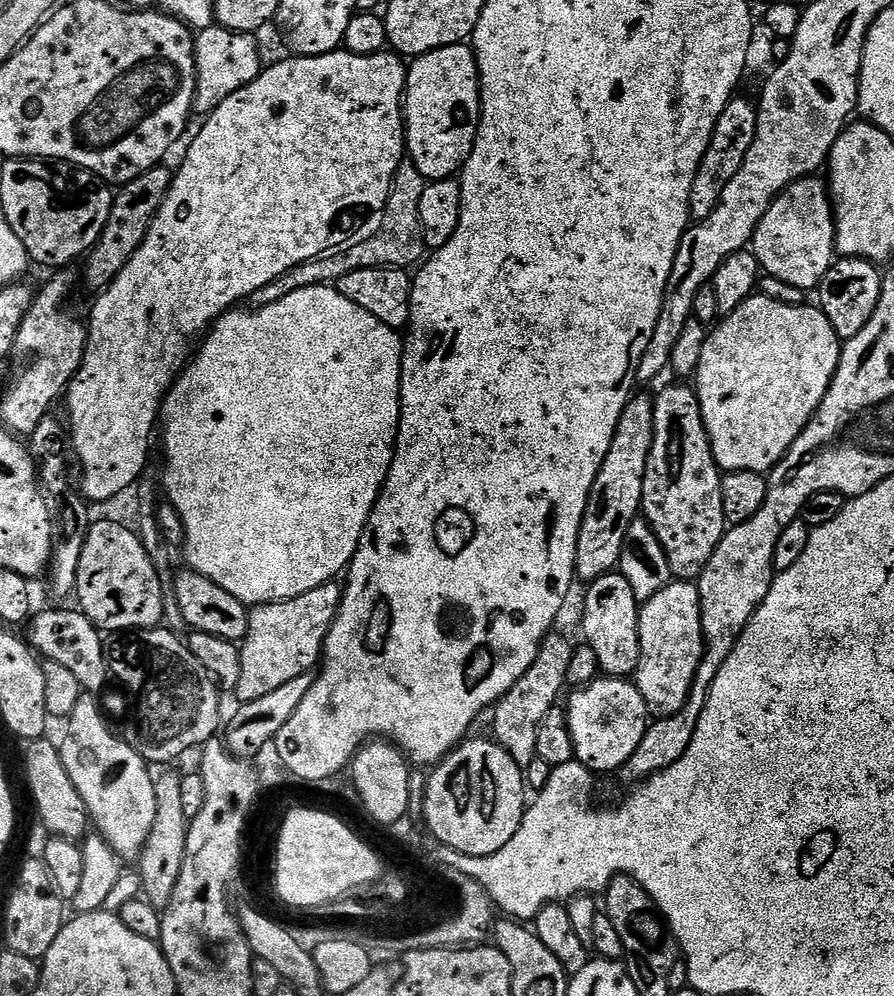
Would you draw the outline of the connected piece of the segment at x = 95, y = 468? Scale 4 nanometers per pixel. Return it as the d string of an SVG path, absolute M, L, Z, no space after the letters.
M337 50L321 56L297 56L287 59L280 60L269 68L267 65L257 80L250 82L250 86L230 94L230 98L226 98L226 102L222 102L222 106L218 106L218 110L214 110L212 115L203 121L200 133L193 138L192 145L188 148L188 157L185 158L184 165L181 166L180 172L178 168L175 173L172 188L164 199L164 205L158 210L147 238L142 242L142 246L138 246L122 274L118 274L118 278L97 295L100 297L92 308L92 320L90 319L88 324L88 349L85 350L82 366L76 371L76 376L68 385L66 393L70 448L75 459L76 456L80 459L80 468L84 471L80 476L78 488L85 501L115 501L142 476L144 468L150 464L148 447L152 444L152 431L155 428L157 431L158 428L158 413L161 411L162 401L190 360L188 348L184 345L184 336L203 337L225 312L239 305L236 304L239 300L247 301L256 290L262 290L270 282L274 282L279 276L285 276L300 264L343 249L357 238L363 237L384 213L384 207L390 198L394 174L398 166L406 160L406 129L402 111L408 82L405 61L388 50L375 52L373 56L359 56L347 50Z

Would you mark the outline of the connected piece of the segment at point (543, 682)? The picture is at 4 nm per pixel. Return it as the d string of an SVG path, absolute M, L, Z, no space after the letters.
M549 634L544 639L538 658L534 658L534 666L530 666L530 670L526 670L526 674L522 674L522 678L514 682L512 689L501 700L496 701L494 711L491 713L493 714L491 735L496 743L501 744L506 750L506 754L510 754L510 758L514 758L514 762L518 762L518 766L523 769L528 768L530 762L537 760L538 730L546 714L550 714L550 710L557 707L559 700L556 699L568 684L574 644L566 637L556 635Z

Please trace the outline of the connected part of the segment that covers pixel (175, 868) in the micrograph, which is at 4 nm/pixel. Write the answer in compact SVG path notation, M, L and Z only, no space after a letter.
M171 768L155 779L156 812L150 838L138 857L138 871L141 878L141 891L149 904L163 912L172 904L174 888L177 886L182 866L185 862L186 842L188 841L188 821L182 807L183 775Z

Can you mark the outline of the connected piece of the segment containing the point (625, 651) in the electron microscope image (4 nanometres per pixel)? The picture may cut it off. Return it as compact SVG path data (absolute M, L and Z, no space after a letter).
M613 570L602 578L587 585L588 593L584 596L584 636L587 647L592 649L595 663L601 673L612 678L628 678L633 675L640 661L640 609L642 604L636 600L630 582L619 571Z

